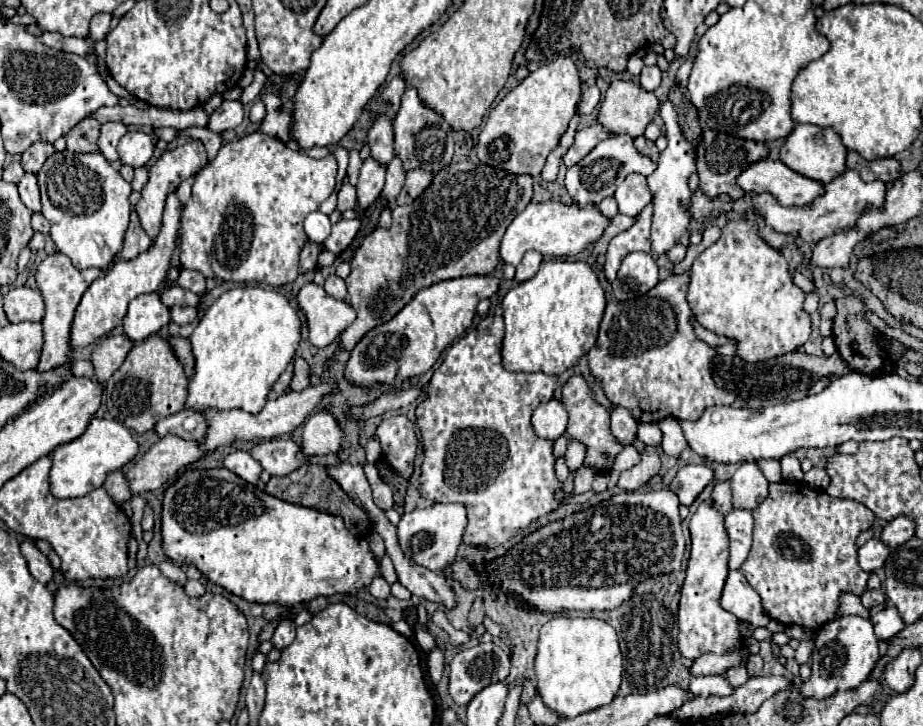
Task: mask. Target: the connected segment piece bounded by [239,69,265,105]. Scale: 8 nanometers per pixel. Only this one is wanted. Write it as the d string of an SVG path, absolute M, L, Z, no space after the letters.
M255 69L255 81L253 81L249 87L245 87L245 89L243 89L243 93L241 93L239 101L241 101L243 105L249 105L249 103L253 103L253 101L255 101L255 97L261 93L261 89L263 89L263 83L265 83L265 75L263 75L263 71Z

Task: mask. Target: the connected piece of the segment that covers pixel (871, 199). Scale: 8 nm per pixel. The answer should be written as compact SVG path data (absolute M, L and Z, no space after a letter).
M851 169L851 171L835 177L831 183L827 183L825 195L821 195L809 207L783 207L769 193L761 193L761 195L757 195L757 193L745 193L745 197L741 197L741 199L729 199L725 195L717 197L717 199L709 199L709 197L705 197L703 191L695 191L693 193L691 205L693 205L693 219L697 223L701 223L703 217L707 217L709 213L717 215L719 211L729 211L729 209L745 213L749 209L759 209L763 213L767 225L771 225L775 231L779 231L779 233L793 233L793 235L799 235L799 237L803 237L805 241L811 243L811 241L823 239L825 235L833 235L833 233L837 233L841 229L853 227L861 211L881 207L883 199L885 199L885 183L883 181L865 183L859 177L859 173L855 169Z

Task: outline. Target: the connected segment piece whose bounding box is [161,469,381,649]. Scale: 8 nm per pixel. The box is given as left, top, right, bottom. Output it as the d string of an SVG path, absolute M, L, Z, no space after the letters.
M227 469L185 471L165 491L161 523L163 549L171 561L195 565L209 581L251 603L277 603L285 607L281 613L283 619L275 627L271 639L277 649L289 647L295 639L295 623L291 617L287 617L293 607L307 605L315 597L331 597L337 593L357 595L359 591L369 589L373 579L381 575L379 559L371 551L367 539L355 539L339 515L327 515L325 511L275 499Z

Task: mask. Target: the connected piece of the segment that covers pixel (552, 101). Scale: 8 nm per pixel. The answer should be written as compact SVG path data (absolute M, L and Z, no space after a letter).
M577 51L559 55L555 61L535 69L523 83L503 97L503 101L491 111L479 135L477 157L483 163L515 175L537 177L541 173L547 155L559 145L561 135L577 113L581 79L575 61Z

